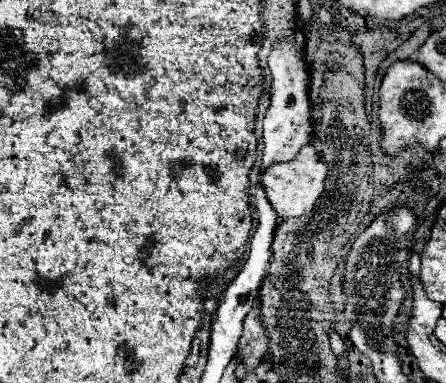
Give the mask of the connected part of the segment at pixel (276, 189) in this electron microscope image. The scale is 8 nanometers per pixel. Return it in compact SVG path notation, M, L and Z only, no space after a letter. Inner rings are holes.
M306 144L294 160L284 162L284 164L274 164L272 168L268 168L268 172L264 172L262 184L264 184L266 196L280 218L302 216L314 208L316 200L324 192L324 180L328 172L328 164L324 164L324 160L320 158L322 156L314 150L314 146Z

